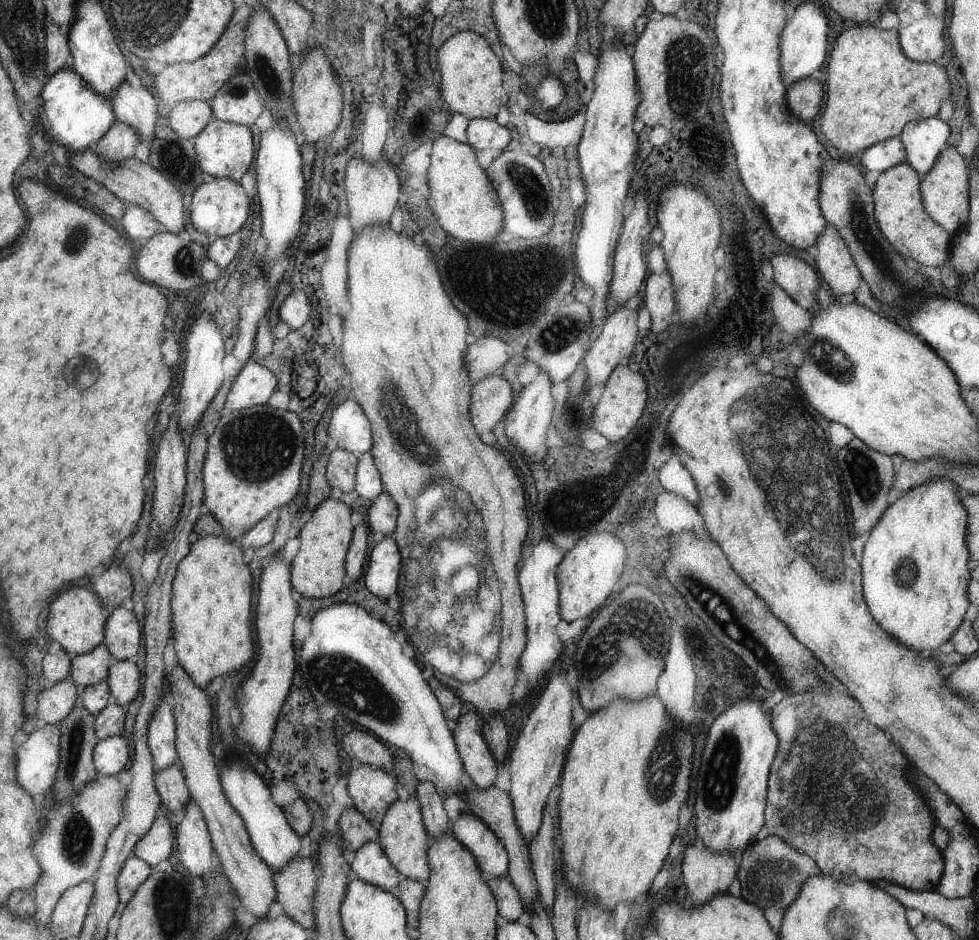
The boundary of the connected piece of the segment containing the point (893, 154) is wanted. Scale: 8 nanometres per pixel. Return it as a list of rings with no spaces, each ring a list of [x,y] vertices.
[[[899,137],[883,140],[864,150],[860,162],[866,170],[886,172],[889,168],[904,163],[906,151]]]

